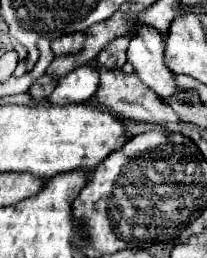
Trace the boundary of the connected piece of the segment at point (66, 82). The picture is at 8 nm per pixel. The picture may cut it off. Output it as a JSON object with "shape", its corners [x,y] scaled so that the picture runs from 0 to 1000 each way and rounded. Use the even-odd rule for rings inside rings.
{"shape":[[[396,252],[280,314],[280,337],[242,368],[242,391],[261,407],[406,399],[435,376],[454,376],[473,329],[483,329],[473,267],[454,252]]]}

